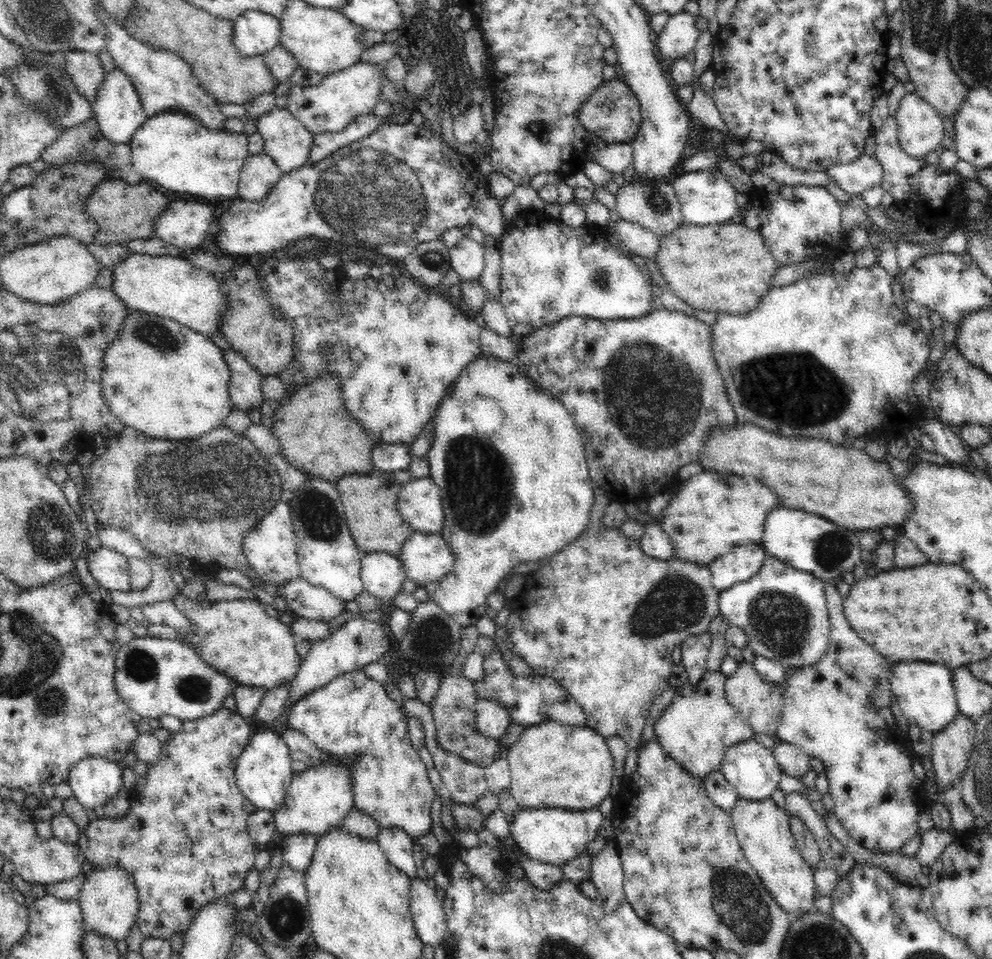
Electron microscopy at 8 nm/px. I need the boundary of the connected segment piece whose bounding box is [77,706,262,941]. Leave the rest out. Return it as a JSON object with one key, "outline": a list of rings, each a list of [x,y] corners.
{"outline":[[[223,706],[220,707],[220,710],[215,710],[212,714],[206,716],[206,718],[182,721],[182,728],[178,732],[172,733],[170,740],[161,743],[160,758],[155,763],[148,765],[146,774],[143,777],[137,778],[138,796],[134,796],[132,800],[129,800],[130,808],[128,812],[113,819],[106,818],[103,815],[90,819],[88,826],[79,832],[77,845],[84,853],[85,860],[88,860],[96,868],[104,868],[104,866],[123,867],[128,874],[131,874],[131,878],[135,879],[139,895],[139,913],[135,924],[146,938],[160,938],[170,941],[173,934],[186,933],[200,908],[214,899],[219,899],[220,896],[231,896],[236,890],[244,887],[244,880],[253,868],[256,855],[262,849],[252,840],[247,829],[251,808],[238,788],[235,779],[235,764],[243,753],[243,748],[247,745],[248,739],[251,738],[250,734],[252,734],[252,726],[248,724],[246,717]]]}

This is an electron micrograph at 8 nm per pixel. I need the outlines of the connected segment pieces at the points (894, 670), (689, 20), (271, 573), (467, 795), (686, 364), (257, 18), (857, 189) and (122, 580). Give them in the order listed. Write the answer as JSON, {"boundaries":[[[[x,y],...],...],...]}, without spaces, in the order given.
{"boundaries":[[[[912,661],[891,665],[890,692],[894,694],[902,714],[910,725],[918,726],[926,735],[939,733],[948,727],[959,713],[955,697],[955,683],[951,669],[936,662]]],[[[685,11],[669,18],[658,38],[660,54],[666,60],[680,60],[694,51],[701,31],[696,27],[696,16]]],[[[280,500],[280,503],[268,512],[254,530],[248,532],[243,538],[243,553],[250,568],[259,578],[275,586],[284,586],[290,580],[301,578],[291,512],[291,506]]],[[[426,736],[425,745],[441,774],[447,796],[457,804],[474,805],[488,791],[484,768],[444,750],[432,736]]],[[[656,307],[640,318],[604,320],[566,317],[556,321],[554,325],[543,326],[542,329],[536,330],[527,337],[522,337],[521,340],[522,344],[516,347],[516,363],[541,389],[559,400],[573,415],[576,428],[583,438],[590,479],[592,479],[594,486],[602,487],[610,502],[617,501],[630,508],[641,500],[650,500],[658,494],[665,493],[680,469],[700,458],[712,428],[731,428],[737,422],[735,410],[730,398],[727,397],[722,374],[719,373],[719,367],[716,364],[714,354],[712,354],[711,325],[700,322],[691,316],[686,316],[681,312]]],[[[248,10],[233,21],[234,44],[240,55],[254,57],[279,45],[282,25],[278,18],[258,10]]],[[[865,154],[852,162],[832,165],[823,172],[850,196],[861,196],[864,190],[881,186],[883,179],[882,165],[874,157]]],[[[99,547],[89,552],[88,568],[94,580],[108,592],[132,592],[129,581],[129,558],[110,548]]]]}

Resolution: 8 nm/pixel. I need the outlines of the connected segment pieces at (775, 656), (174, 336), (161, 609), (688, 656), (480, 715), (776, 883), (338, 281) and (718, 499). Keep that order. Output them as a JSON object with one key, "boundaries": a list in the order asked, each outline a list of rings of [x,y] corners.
{"boundaries":[[[[768,555],[764,559],[763,565],[760,567],[758,574],[755,574],[755,576],[750,578],[749,581],[741,582],[740,584],[732,586],[729,590],[721,592],[719,595],[719,614],[724,616],[729,624],[740,627],[746,633],[747,645],[752,646],[755,655],[782,663],[784,668],[788,666],[796,668],[804,665],[814,665],[815,662],[819,661],[823,657],[823,654],[827,652],[829,643],[830,621],[826,604],[825,584],[825,581],[816,578],[813,574],[802,570],[794,570],[791,566],[788,566],[788,563],[782,562],[780,559]]],[[[138,310],[130,311],[124,319],[123,328],[119,336],[111,342],[103,358],[104,370],[101,386],[103,397],[110,410],[117,416],[124,427],[129,426],[142,433],[148,438],[162,438],[164,440],[193,440],[199,439],[206,433],[214,432],[216,429],[223,428],[223,422],[234,409],[232,401],[228,394],[228,381],[230,380],[230,371],[225,361],[222,349],[218,348],[212,342],[211,336],[200,334],[199,331],[192,330],[187,326],[182,326],[179,322],[170,318],[156,316],[155,314],[143,313]]],[[[171,600],[150,605],[144,604],[139,607],[145,616],[145,620],[149,623],[171,626],[179,632],[180,636],[182,634],[183,636],[191,635],[191,622],[176,608]]],[[[710,631],[686,638],[680,646],[681,662],[690,683],[696,683],[705,672],[708,672],[707,662],[712,644]]],[[[480,699],[475,711],[475,723],[483,736],[500,740],[508,732],[512,719],[508,716],[508,708],[498,701]]],[[[770,796],[759,801],[739,798],[731,808],[730,815],[735,835],[745,857],[761,876],[764,886],[777,904],[793,921],[803,914],[812,912],[816,888],[814,871],[796,848],[790,819],[786,812],[787,810],[778,807]]],[[[283,251],[280,258],[266,258],[260,262],[260,266],[255,268],[259,274],[263,275],[263,284],[267,289],[267,298],[270,299],[271,306],[278,310],[281,318],[291,319],[295,322],[295,330],[300,334],[295,334],[295,353],[290,364],[282,373],[278,374],[279,379],[286,386],[301,386],[292,392],[287,403],[279,403],[278,408],[271,416],[271,433],[278,439],[280,449],[284,459],[292,467],[310,476],[316,476],[335,485],[340,478],[351,474],[371,474],[374,470],[372,465],[372,450],[379,443],[384,444],[410,444],[415,438],[420,436],[424,426],[433,418],[436,409],[439,408],[440,401],[443,400],[450,389],[451,384],[460,376],[460,373],[471,364],[475,358],[482,355],[479,334],[481,322],[478,317],[465,314],[461,308],[454,306],[452,302],[444,299],[439,293],[424,287],[414,279],[405,275],[395,279],[394,287],[389,288],[382,279],[374,279],[371,275],[358,280],[350,279],[344,275],[340,268],[327,270],[318,263],[316,256],[307,258],[290,258]]],[[[703,470],[678,488],[658,525],[671,538],[676,559],[709,565],[737,544],[762,544],[764,522],[780,505],[780,496],[752,476]]]]}

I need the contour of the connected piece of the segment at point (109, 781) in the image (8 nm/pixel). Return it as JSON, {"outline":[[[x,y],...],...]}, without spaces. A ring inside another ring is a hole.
{"outline":[[[92,756],[70,769],[67,783],[86,810],[101,810],[122,785],[122,770],[111,759]]]}

